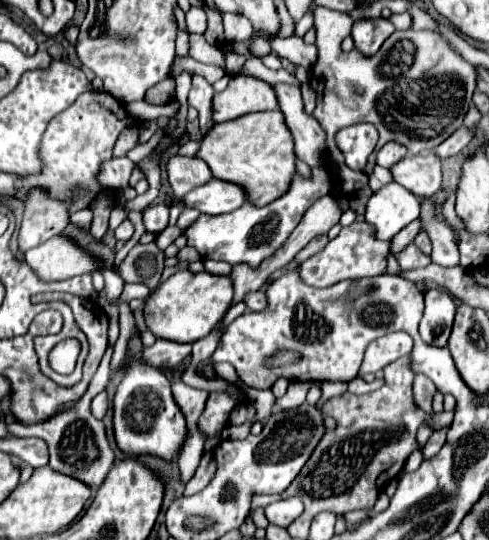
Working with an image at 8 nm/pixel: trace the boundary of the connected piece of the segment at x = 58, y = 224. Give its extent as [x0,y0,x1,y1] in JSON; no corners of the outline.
[19,188,69,252]

